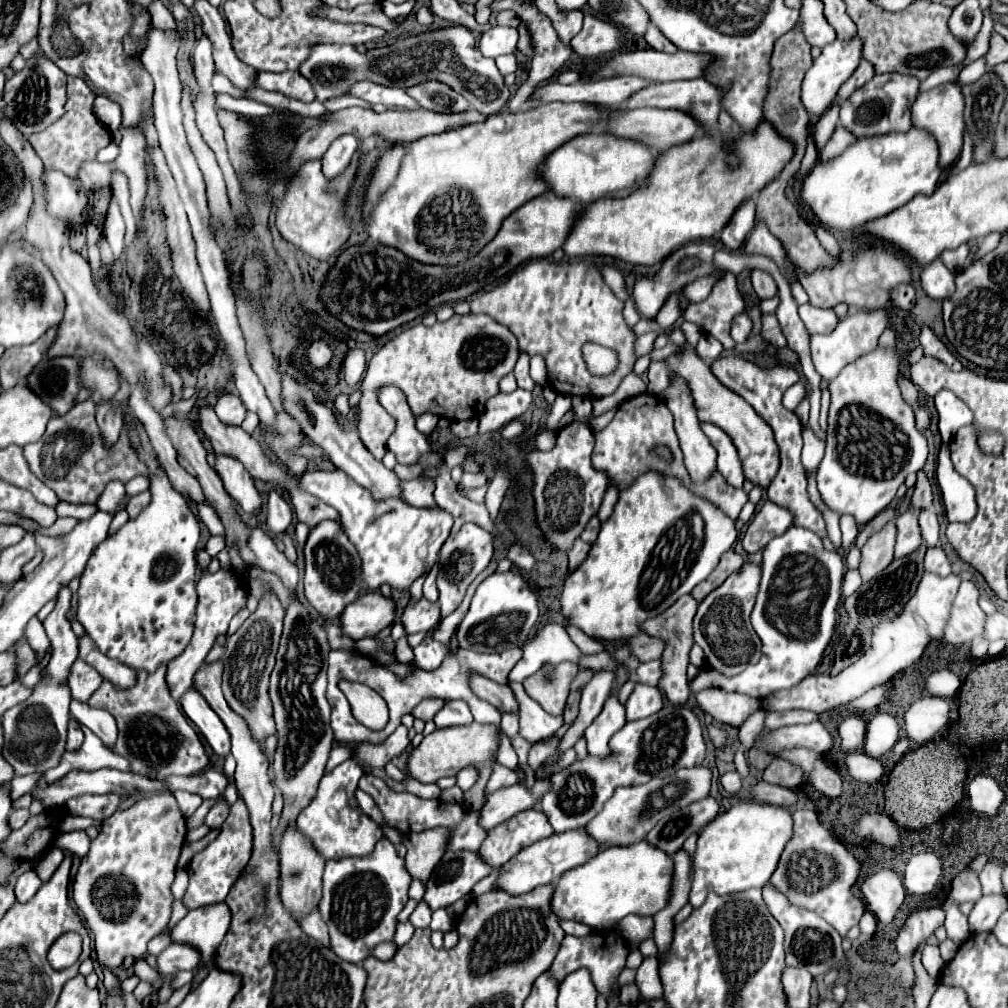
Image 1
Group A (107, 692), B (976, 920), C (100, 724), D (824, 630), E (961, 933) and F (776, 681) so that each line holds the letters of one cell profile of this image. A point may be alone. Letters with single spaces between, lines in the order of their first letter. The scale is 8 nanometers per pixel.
A
B
C
D F
E

